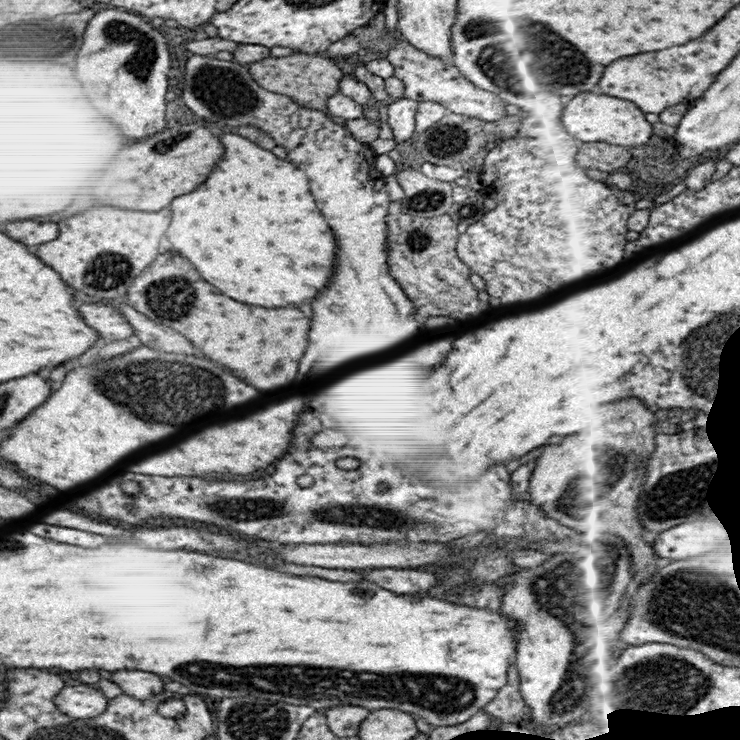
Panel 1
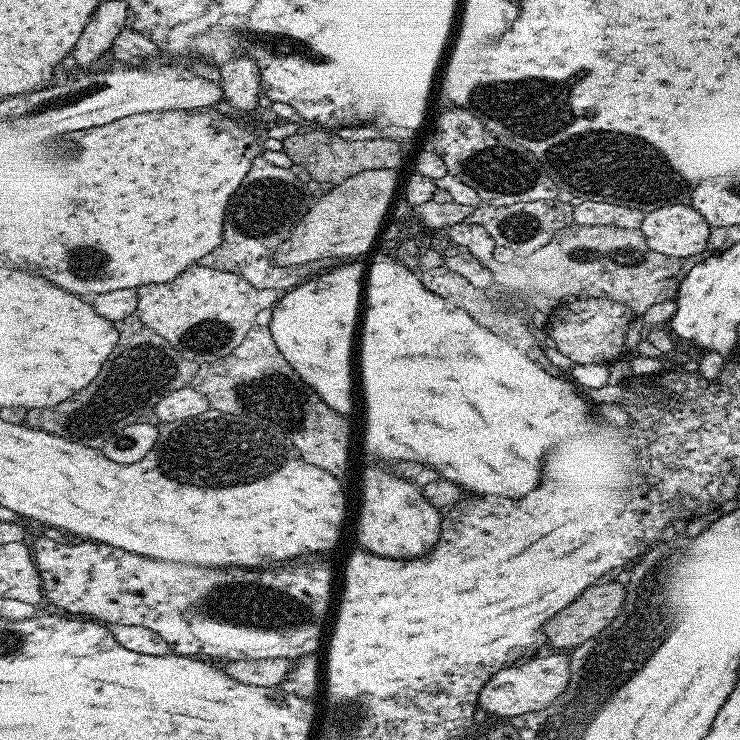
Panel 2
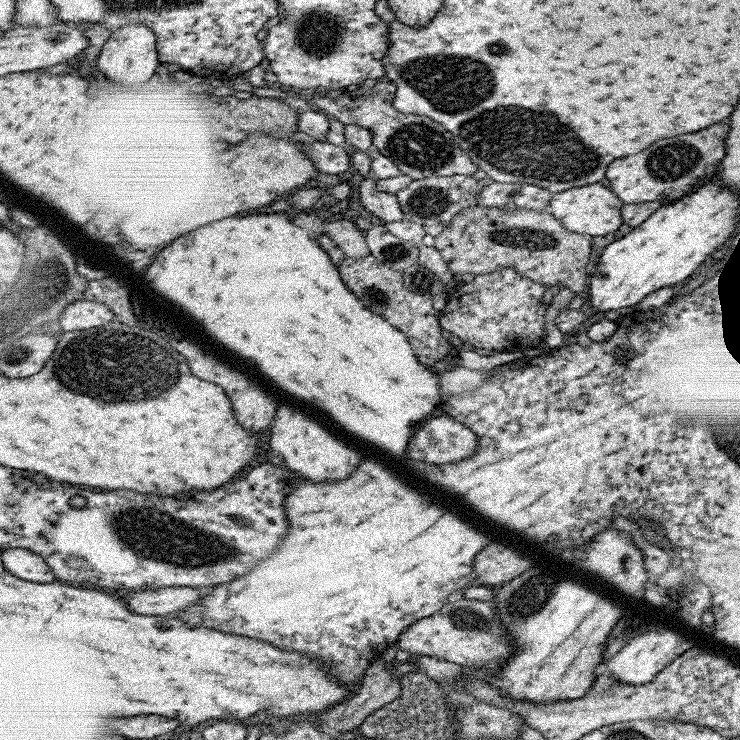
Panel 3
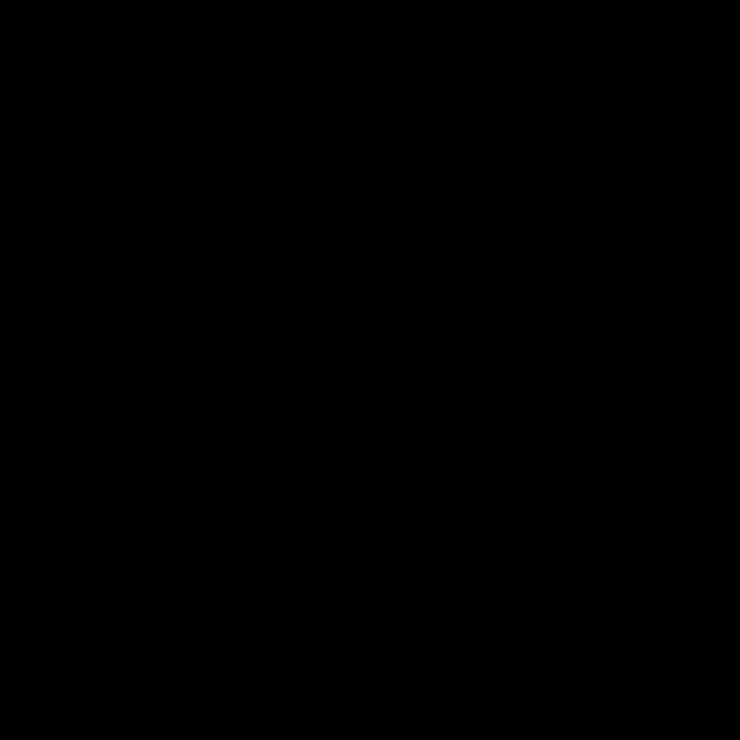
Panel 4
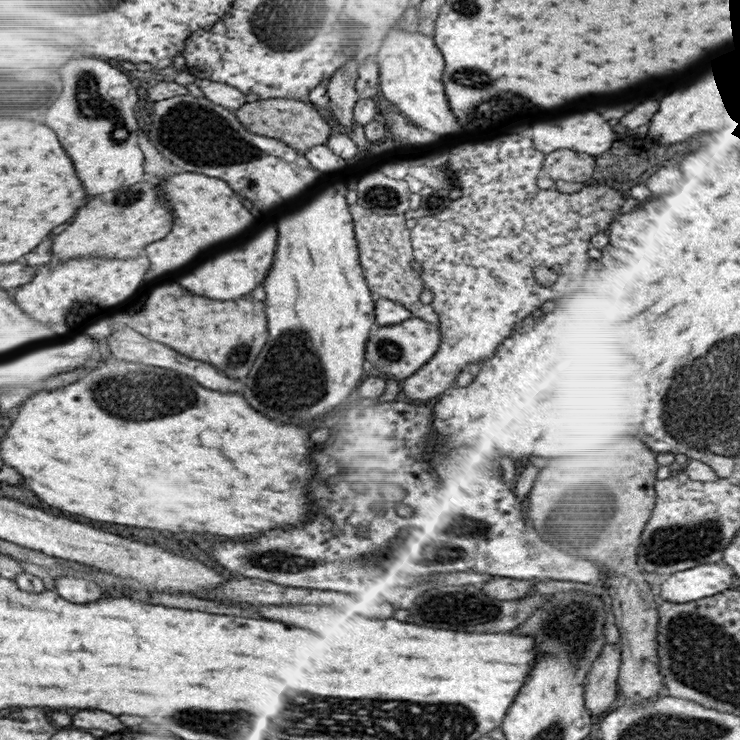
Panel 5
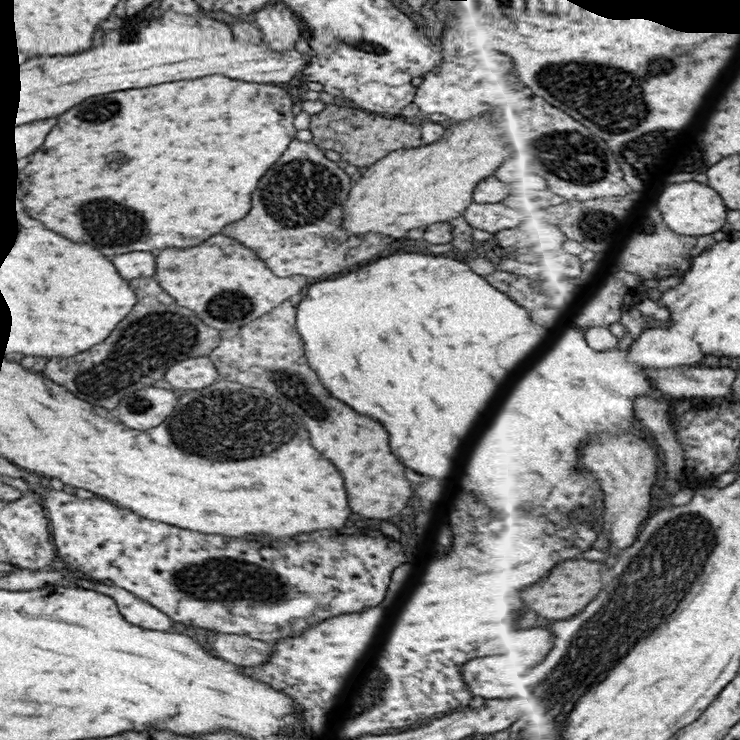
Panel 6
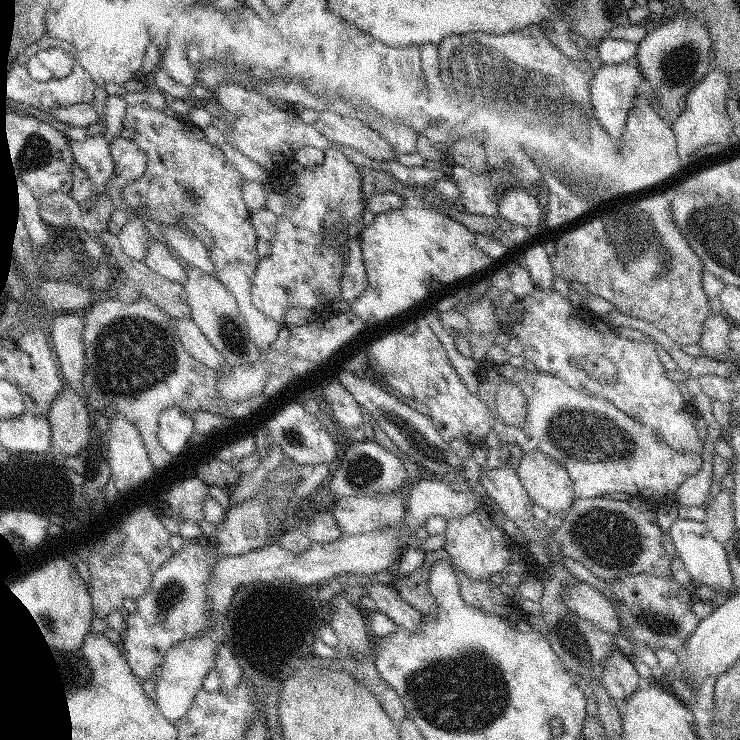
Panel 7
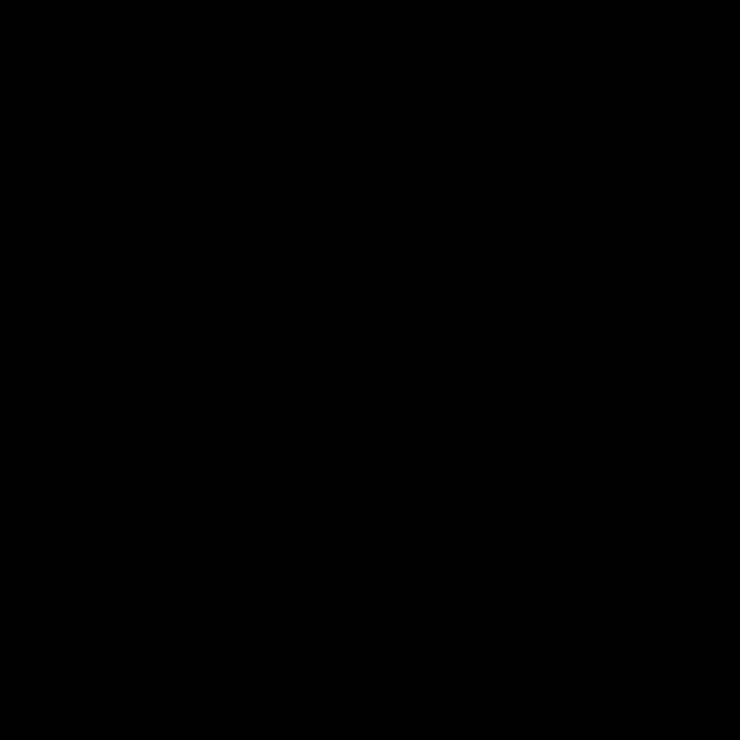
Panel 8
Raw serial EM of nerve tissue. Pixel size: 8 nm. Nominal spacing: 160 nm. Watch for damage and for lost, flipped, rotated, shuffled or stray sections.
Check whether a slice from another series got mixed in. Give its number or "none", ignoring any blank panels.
7

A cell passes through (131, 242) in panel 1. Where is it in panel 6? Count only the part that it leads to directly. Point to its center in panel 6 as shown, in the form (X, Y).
(224, 281)

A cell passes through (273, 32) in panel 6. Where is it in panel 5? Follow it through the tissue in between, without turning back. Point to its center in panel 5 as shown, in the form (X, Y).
(97, 117)

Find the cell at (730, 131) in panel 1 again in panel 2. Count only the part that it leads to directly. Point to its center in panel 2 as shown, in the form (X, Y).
(715, 297)

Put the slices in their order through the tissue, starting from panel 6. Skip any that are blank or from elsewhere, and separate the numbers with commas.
6, 2, 3, 1, 5

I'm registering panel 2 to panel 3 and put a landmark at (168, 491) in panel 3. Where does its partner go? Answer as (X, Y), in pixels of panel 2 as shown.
(288, 571)

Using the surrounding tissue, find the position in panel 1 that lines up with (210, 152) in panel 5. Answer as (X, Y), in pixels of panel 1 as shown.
(230, 106)

